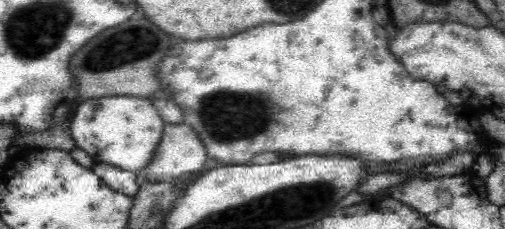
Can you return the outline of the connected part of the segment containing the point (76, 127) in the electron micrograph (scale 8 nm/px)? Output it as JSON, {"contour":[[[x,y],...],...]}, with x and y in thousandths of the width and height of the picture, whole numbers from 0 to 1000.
{"contour":[[[261,419],[186,428],[154,454],[154,480],[139,533],[139,585],[150,646],[174,664],[186,716],[222,716],[250,751],[281,751],[305,690],[329,533],[301,463],[297,437]]]}

